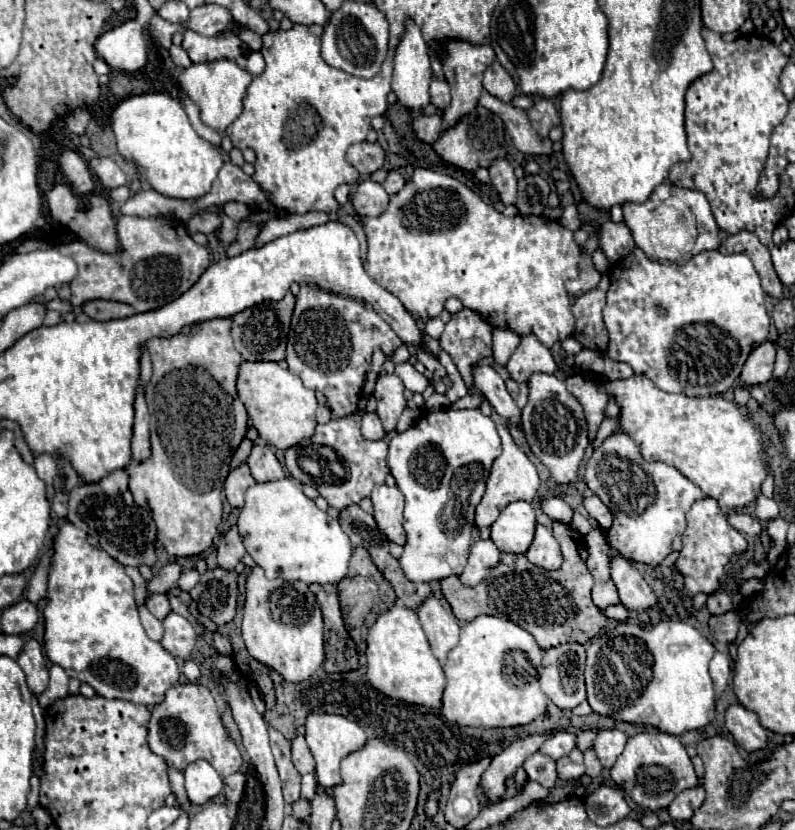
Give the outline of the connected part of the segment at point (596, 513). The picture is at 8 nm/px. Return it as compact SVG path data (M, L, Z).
M593 494L593 496L587 496L583 504L585 504L585 510L589 512L589 516L591 516L591 518L595 518L595 520L599 522L599 526L601 526L601 528L605 528L605 530L607 530L607 528L611 526L613 516L611 516L609 508L607 508L607 506L605 506L605 504L595 496L595 494Z

